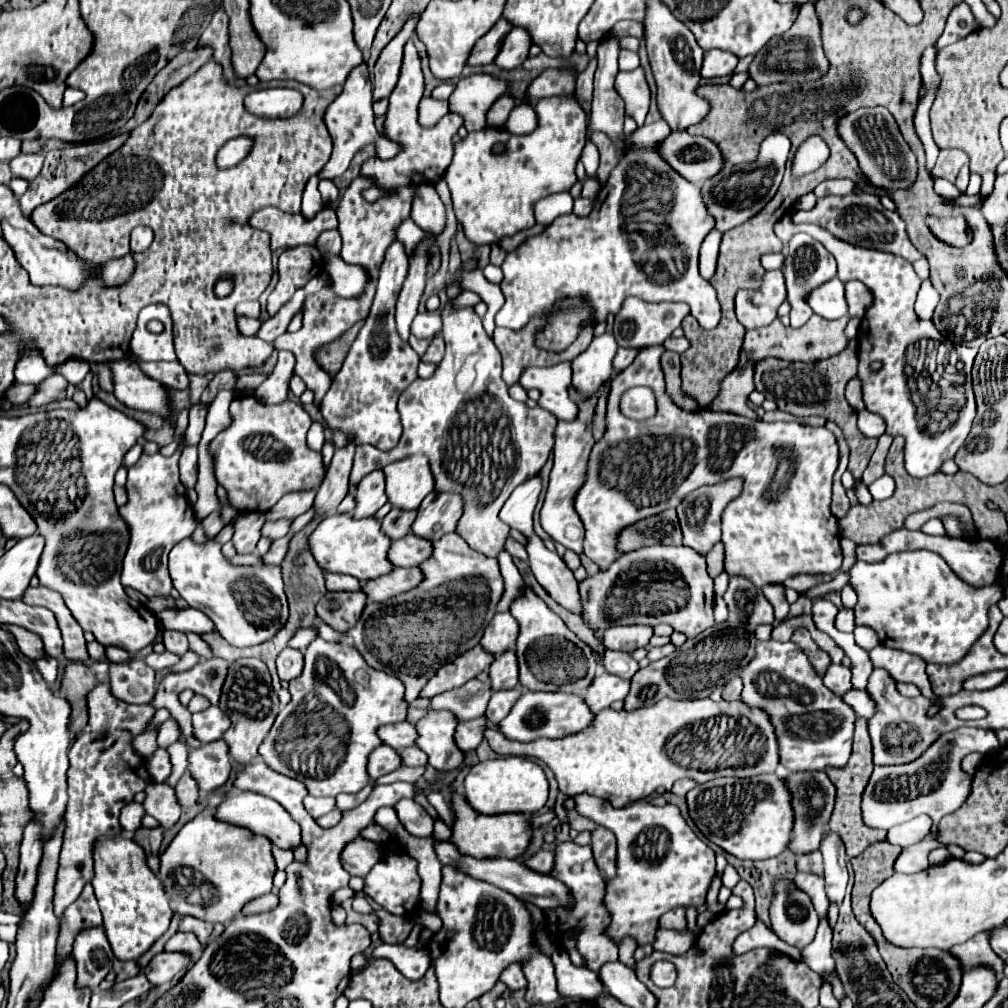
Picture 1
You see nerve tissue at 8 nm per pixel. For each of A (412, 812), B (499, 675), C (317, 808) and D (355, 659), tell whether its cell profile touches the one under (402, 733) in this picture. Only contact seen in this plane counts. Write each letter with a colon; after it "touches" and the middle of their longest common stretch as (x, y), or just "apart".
A: apart
B: apart
C: apart
D: touches (384, 725)

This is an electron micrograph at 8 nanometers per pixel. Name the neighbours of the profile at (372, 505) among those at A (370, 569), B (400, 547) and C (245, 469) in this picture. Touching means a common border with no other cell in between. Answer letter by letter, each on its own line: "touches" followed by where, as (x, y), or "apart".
A: touches (362, 517)
B: apart
C: apart

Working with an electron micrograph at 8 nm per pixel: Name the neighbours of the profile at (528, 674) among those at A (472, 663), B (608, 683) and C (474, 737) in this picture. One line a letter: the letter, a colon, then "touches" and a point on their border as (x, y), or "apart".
A: apart
B: touches (592, 683)
C: apart

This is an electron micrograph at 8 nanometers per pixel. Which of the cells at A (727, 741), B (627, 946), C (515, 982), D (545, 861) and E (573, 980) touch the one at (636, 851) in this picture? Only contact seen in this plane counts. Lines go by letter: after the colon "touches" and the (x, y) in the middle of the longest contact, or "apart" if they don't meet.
A: touches (610, 801)
B: touches (632, 936)
C: apart
D: apart
E: apart

